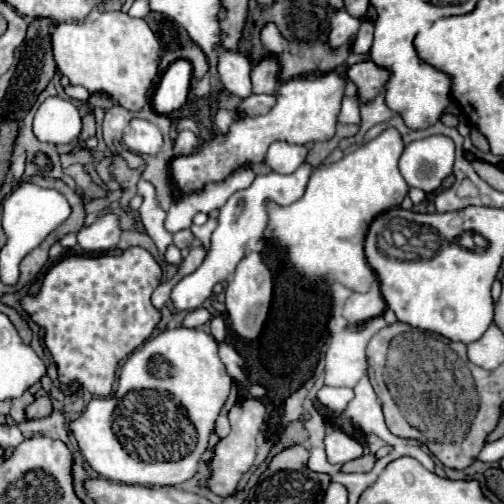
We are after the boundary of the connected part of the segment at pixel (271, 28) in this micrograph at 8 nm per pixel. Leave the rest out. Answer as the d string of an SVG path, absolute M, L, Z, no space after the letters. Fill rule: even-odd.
M270 22L270 24L266 24L266 26L262 28L262 32L260 32L260 42L262 42L266 54L270 54L270 56L280 56L286 38L284 38L284 36L276 30L276 26Z

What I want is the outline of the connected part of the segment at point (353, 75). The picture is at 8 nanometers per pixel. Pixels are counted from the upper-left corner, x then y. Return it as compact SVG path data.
M364 60L348 66L346 74L358 88L356 98L360 104L372 102L380 92L384 92L386 82L390 78L390 70L384 66L376 66L376 62L372 60Z

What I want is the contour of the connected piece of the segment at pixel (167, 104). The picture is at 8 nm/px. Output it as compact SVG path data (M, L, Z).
M176 60L162 74L162 80L152 96L152 108L158 114L174 114L188 106L192 66L188 60Z

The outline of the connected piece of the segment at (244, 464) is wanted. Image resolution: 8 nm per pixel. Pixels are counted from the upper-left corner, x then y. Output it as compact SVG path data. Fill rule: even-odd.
M250 396L242 398L228 412L228 420L230 420L230 434L226 438L220 438L218 444L214 446L212 460L208 462L210 476L208 476L208 480L198 484L198 486L206 486L208 490L212 490L220 498L232 496L236 492L236 486L238 486L240 478L252 466L252 462L256 458L256 436L258 436L260 426L266 420L266 406L258 398L250 398Z

